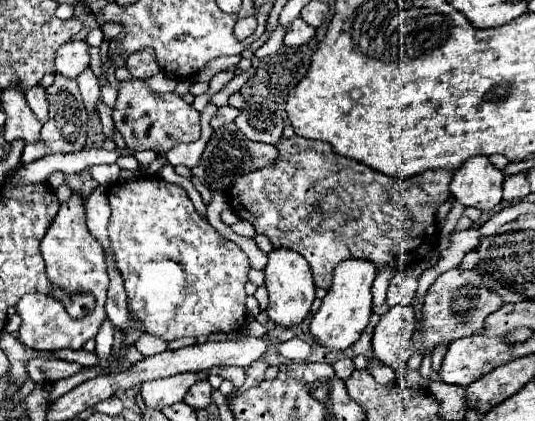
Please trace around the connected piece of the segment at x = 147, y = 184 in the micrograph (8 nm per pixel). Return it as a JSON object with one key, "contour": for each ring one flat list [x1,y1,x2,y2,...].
{"contour":[[138,176,136,180,126,180,126,182,118,182,110,188,108,192,108,198,110,198,110,208,112,208,112,216,110,216,110,222,108,222,108,234,110,234,110,242,112,242,112,250,114,250,114,256,116,256,116,262,118,262,118,270,122,272,122,278,124,278,124,286,126,286,126,294,128,294,128,308,132,312,132,316,140,322,136,328,130,328,130,330,122,330,120,332,120,350,112,350,112,356,122,360,126,356,124,352,124,346,136,346,136,340,140,334,152,334,152,336,158,336,166,342,172,342,172,340,178,340,182,336,208,336,212,332,238,332,242,330,242,326,246,324,246,292,244,292,244,284,248,282,248,258,246,254,230,240,226,240,224,236,220,236,206,220,202,220,198,216,198,212,194,210,192,206,192,200,188,198,186,190,178,184,170,184,166,182,164,178,160,176]]}

